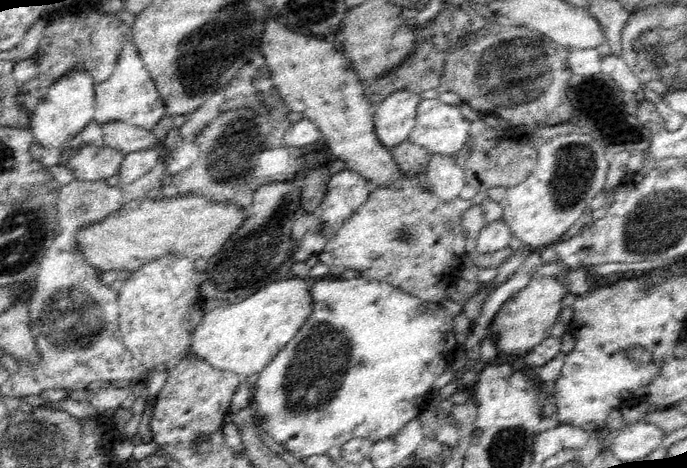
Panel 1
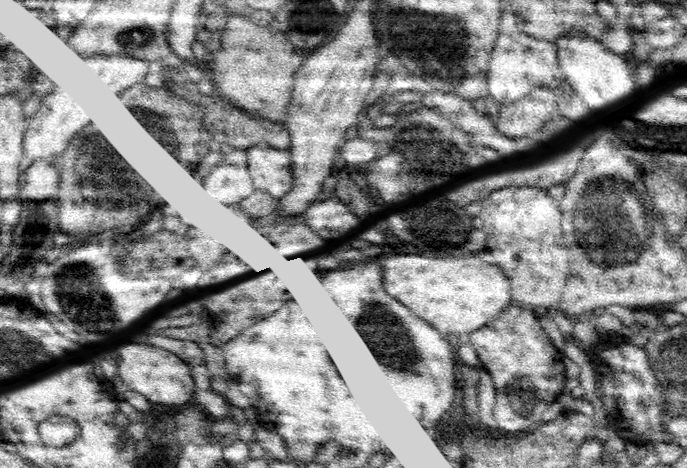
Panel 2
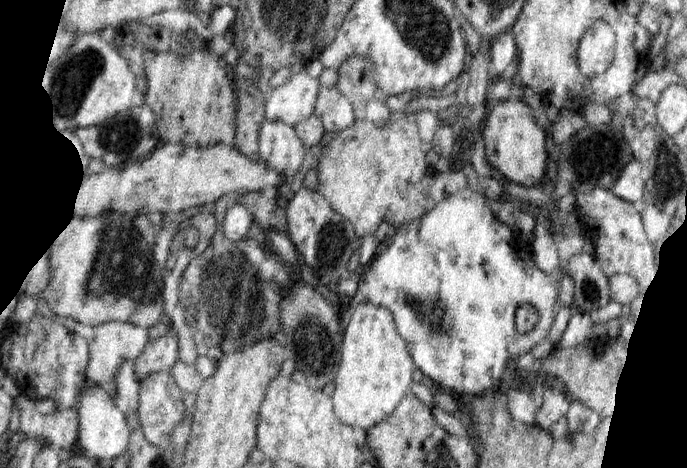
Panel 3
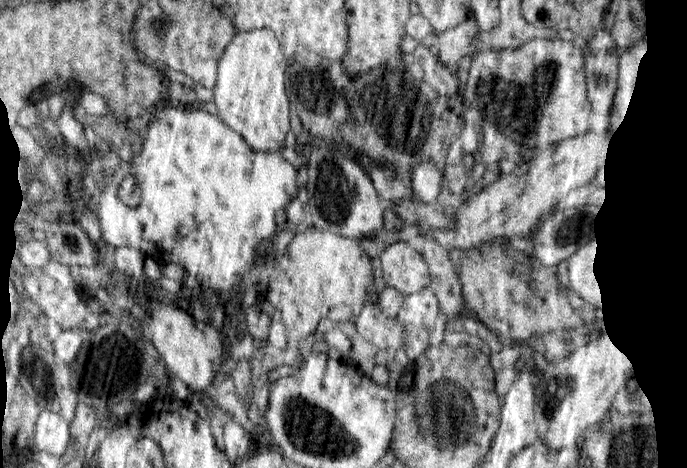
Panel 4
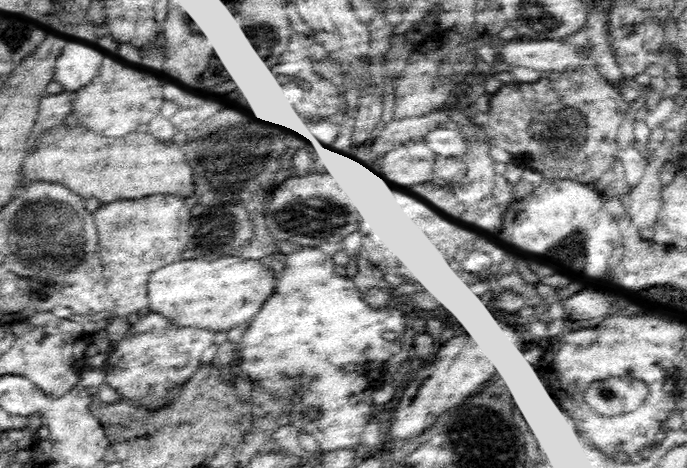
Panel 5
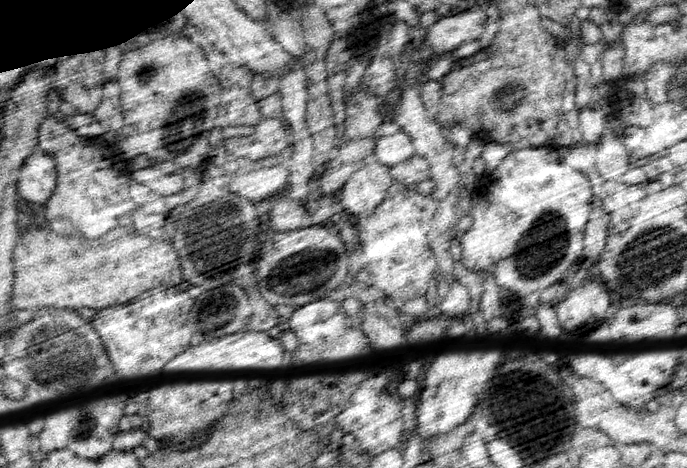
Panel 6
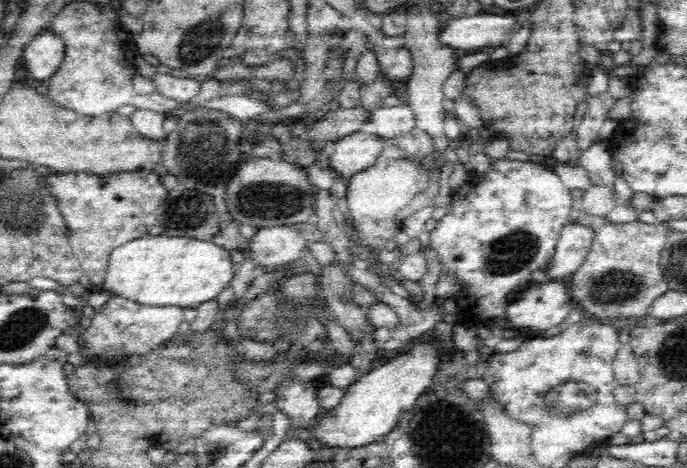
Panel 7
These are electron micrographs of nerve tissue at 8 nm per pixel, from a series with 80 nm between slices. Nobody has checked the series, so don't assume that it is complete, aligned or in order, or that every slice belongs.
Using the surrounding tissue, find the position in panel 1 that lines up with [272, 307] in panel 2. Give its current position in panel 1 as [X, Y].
[393, 282]

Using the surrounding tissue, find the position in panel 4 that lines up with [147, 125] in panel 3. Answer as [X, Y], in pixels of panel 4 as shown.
[544, 251]

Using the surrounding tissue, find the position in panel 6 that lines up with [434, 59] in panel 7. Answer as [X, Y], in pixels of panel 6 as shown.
[410, 75]

